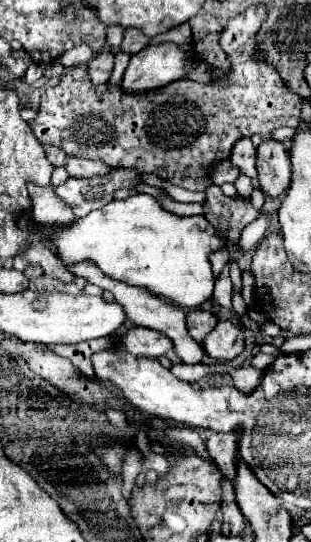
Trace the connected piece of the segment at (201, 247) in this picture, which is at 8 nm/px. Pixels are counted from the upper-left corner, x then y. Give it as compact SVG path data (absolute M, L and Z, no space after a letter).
M138 193L122 201L110 201L102 209L64 227L38 225L32 221L30 211L22 211L18 227L52 243L54 253L66 265L90 261L112 279L148 289L152 295L186 309L196 309L212 297L214 275L208 255L226 245L226 239L216 235L214 227L202 215L172 215L146 193Z

